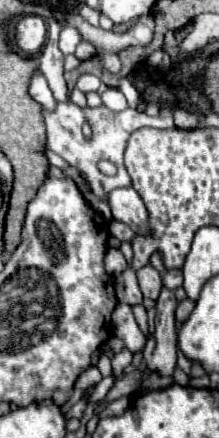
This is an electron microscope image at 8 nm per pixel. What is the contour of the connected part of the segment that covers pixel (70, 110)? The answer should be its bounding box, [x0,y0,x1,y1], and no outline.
[42,102,172,198]

